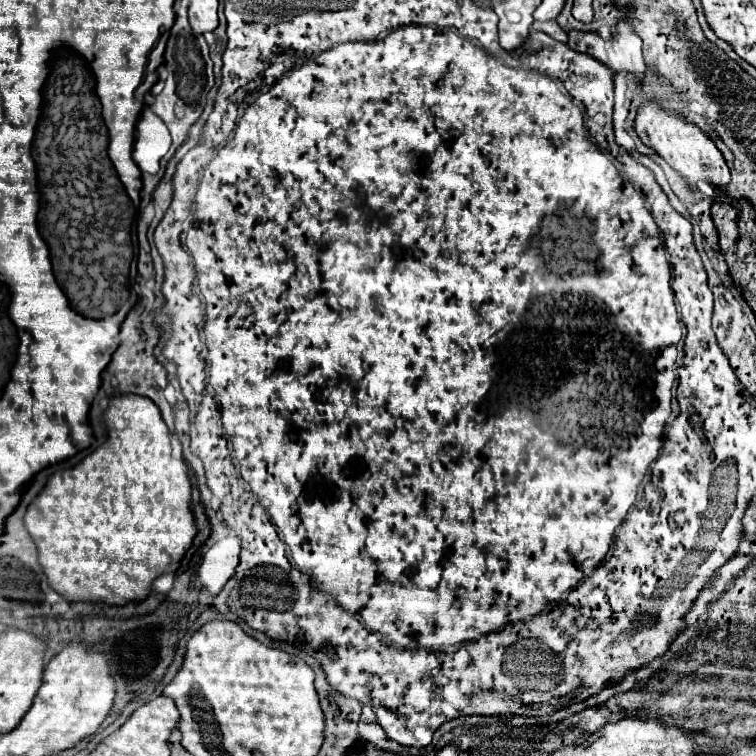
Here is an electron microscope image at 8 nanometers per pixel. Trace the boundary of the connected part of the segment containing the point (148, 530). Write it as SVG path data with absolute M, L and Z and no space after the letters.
M115 395L109 399L107 407L107 417L103 419L107 427L107 441L97 447L91 455L87 455L79 465L63 471L55 471L51 479L47 479L43 491L33 499L33 503L27 507L23 523L25 529L29 531L31 539L35 541L37 547L37 559L39 565L43 567L43 573L47 575L51 587L59 595L63 595L69 601L103 601L111 605L125 605L131 599L145 599L151 583L157 575L165 572L176 572L183 557L183 553L191 547L193 537L195 537L195 527L193 527L193 515L189 509L191 503L191 481L187 475L187 465L181 459L173 459L171 455L171 443L169 443L169 429L161 417L161 411L155 407L155 403L147 397L141 395Z

